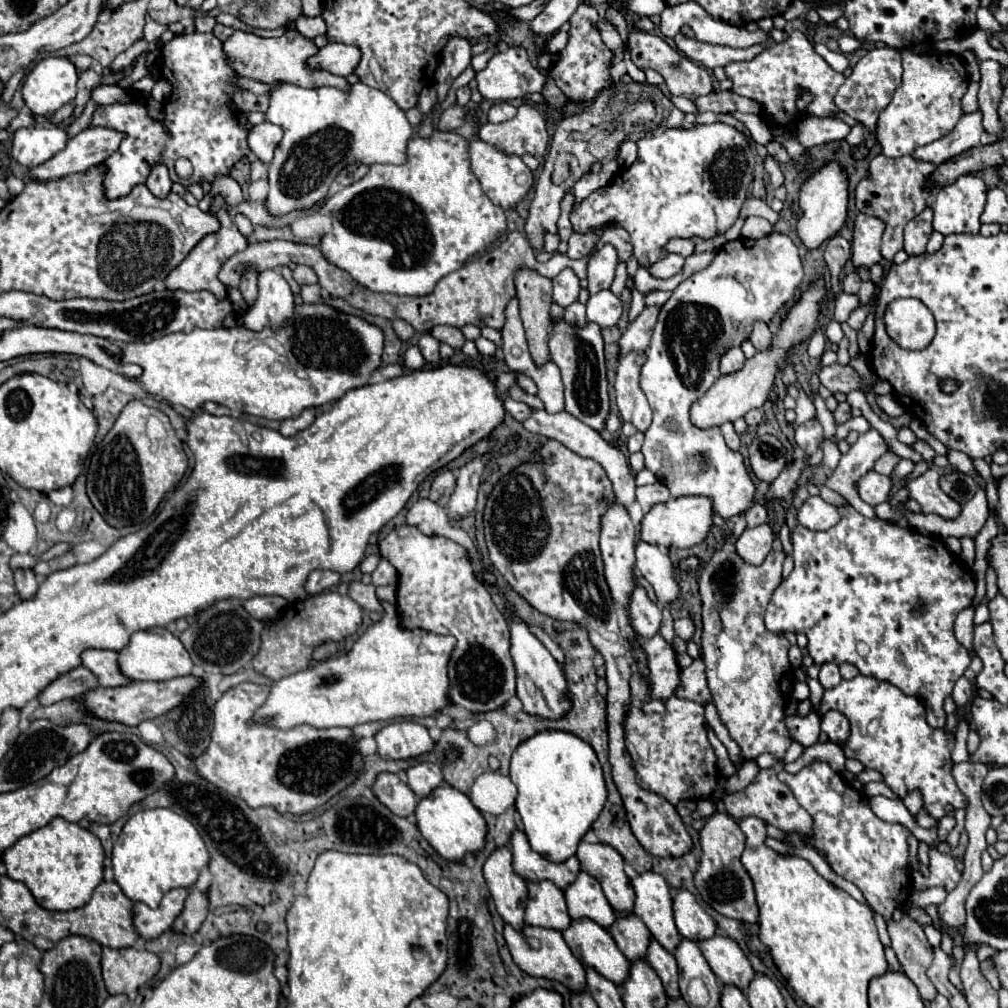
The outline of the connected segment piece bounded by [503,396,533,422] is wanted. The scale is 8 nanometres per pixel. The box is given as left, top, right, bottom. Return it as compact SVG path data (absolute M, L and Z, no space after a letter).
M503 396L505 398L505 408L507 408L507 412L517 420L517 422L525 422L529 416L531 416L531 408L525 404L525 402L517 402L517 400L513 400L513 398L507 398L507 396Z

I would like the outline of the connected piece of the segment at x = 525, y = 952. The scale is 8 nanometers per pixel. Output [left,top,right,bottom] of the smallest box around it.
[505,926,587,994]

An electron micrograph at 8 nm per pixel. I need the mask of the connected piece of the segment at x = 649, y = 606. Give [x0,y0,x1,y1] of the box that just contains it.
[631,586,661,638]

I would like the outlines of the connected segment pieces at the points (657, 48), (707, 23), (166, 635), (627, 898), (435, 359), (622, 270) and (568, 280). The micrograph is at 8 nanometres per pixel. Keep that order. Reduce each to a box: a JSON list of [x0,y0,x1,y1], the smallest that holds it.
[[627,30,713,100],[661,2,776,48],[119,628,193,680],[577,842,635,914],[419,332,439,364],[611,262,627,296],[553,270,579,306]]

